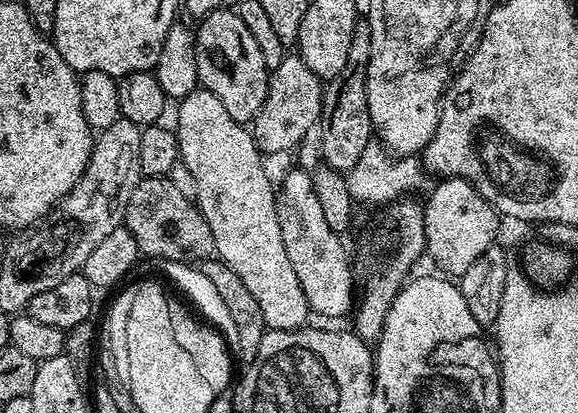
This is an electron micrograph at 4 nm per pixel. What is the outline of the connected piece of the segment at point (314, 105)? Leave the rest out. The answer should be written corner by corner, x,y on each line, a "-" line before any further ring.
287,56
269,75
270,87
264,104
252,123
254,142
263,155
282,154
290,150
310,129
315,129
322,116
323,83
302,63
301,57

